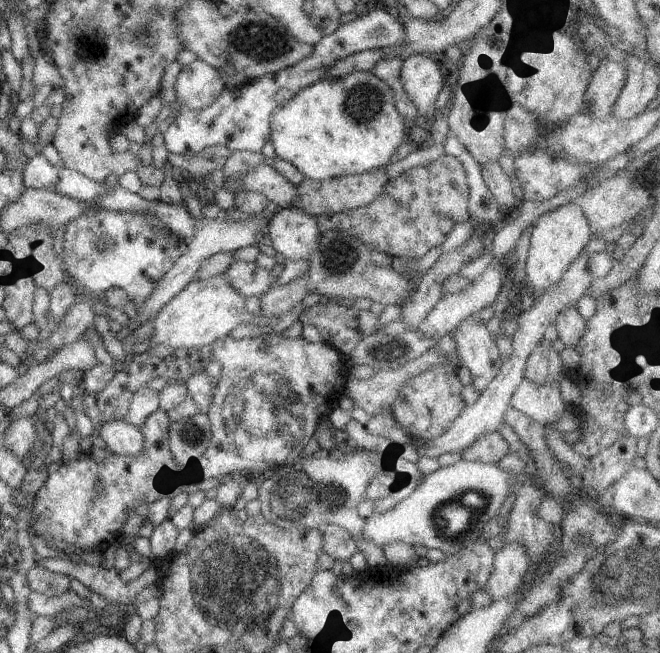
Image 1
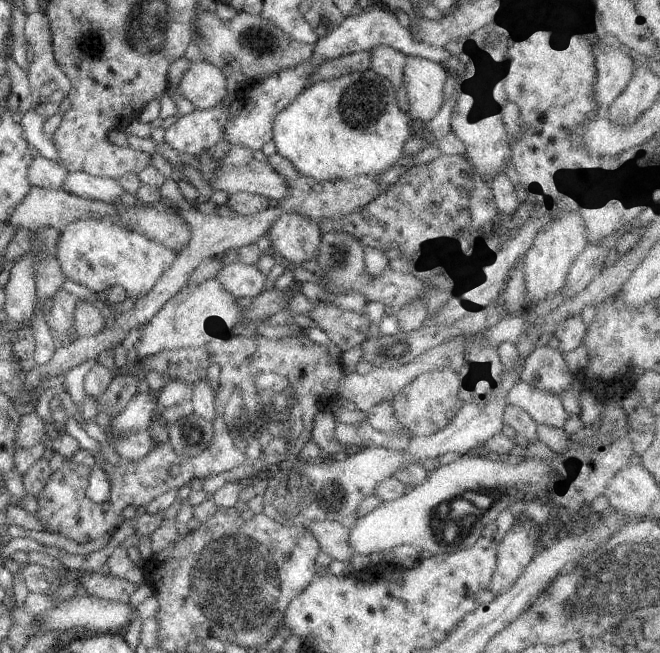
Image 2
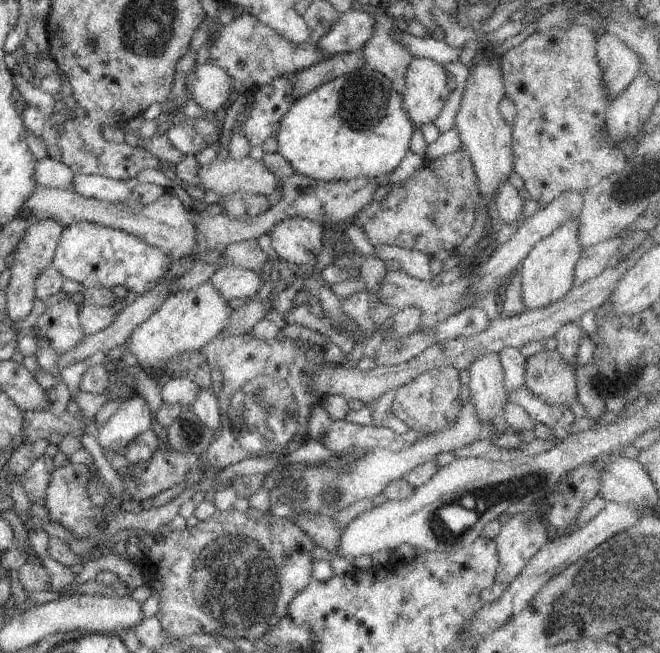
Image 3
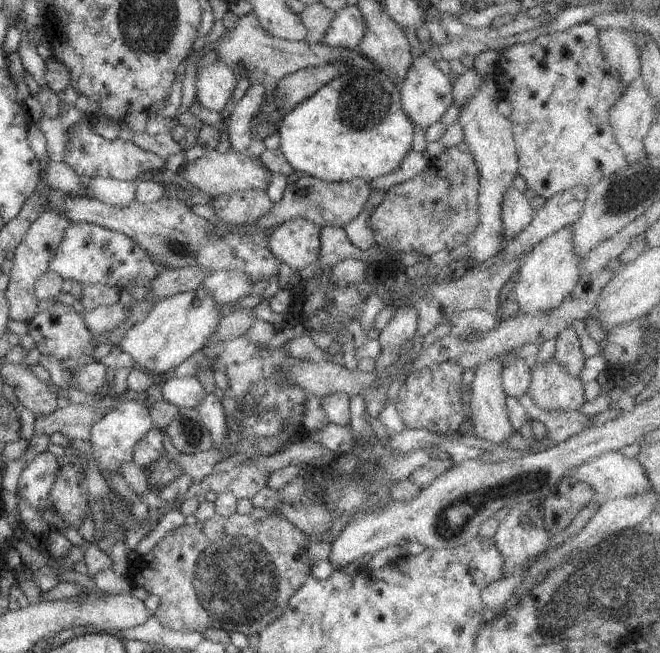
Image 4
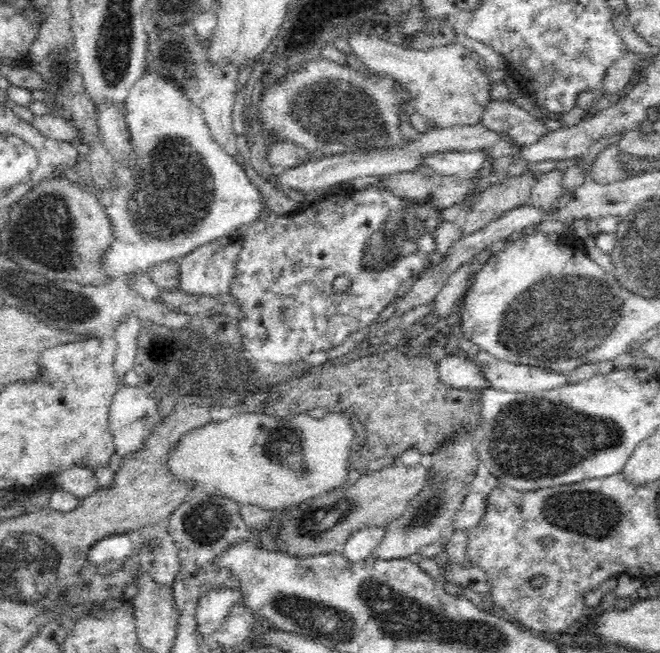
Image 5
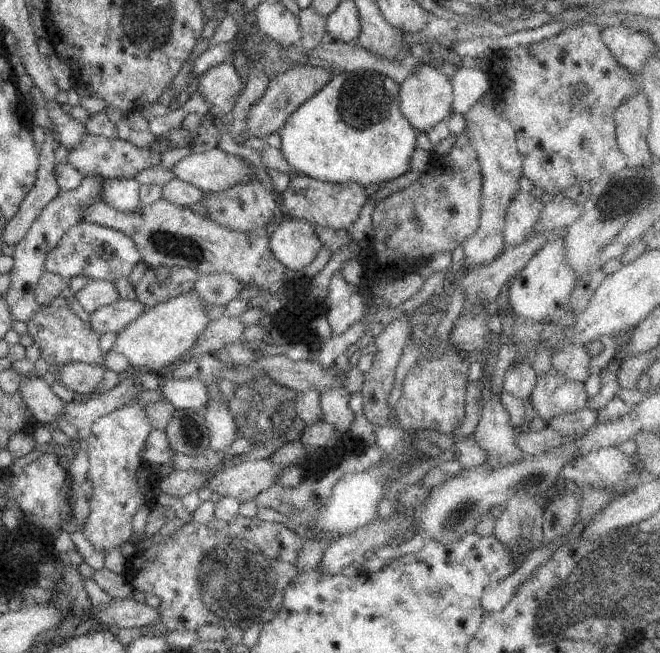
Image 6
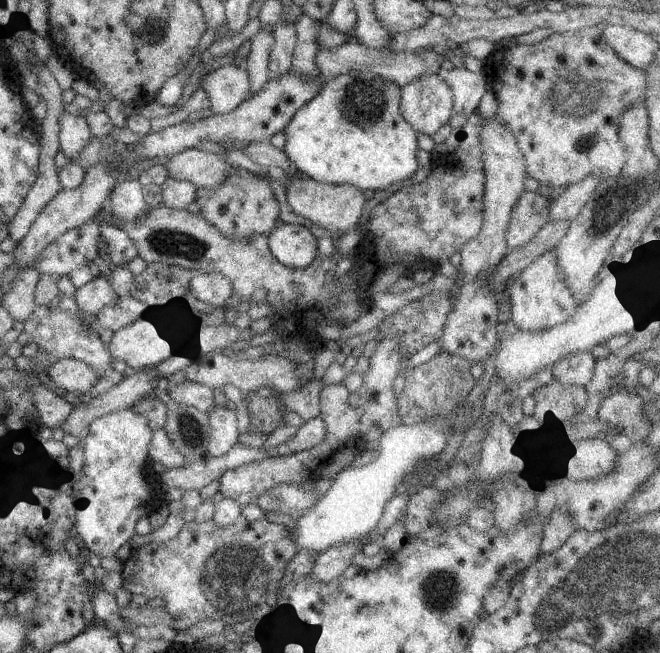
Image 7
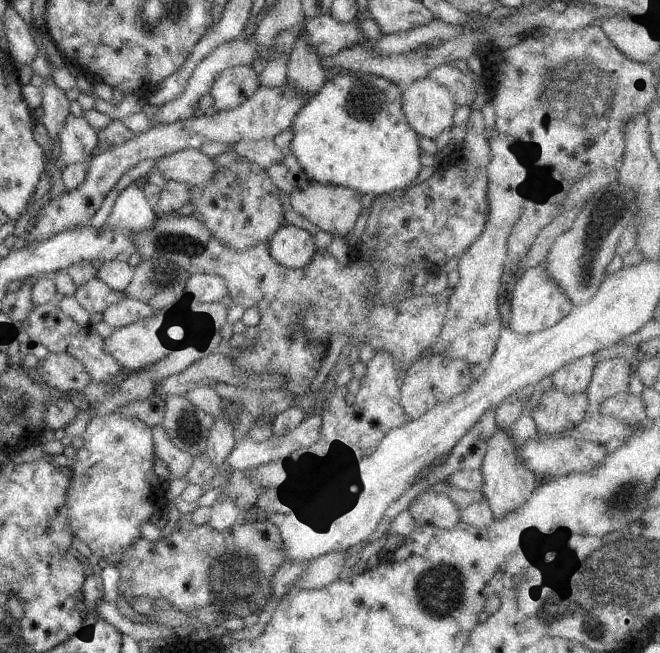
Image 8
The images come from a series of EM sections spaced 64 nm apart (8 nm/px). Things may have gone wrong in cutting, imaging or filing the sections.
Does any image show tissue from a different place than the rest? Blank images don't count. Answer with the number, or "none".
5

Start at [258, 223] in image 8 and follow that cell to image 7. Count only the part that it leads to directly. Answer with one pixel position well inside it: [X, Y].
[244, 206]

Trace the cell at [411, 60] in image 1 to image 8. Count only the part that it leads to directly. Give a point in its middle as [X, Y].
[430, 108]

